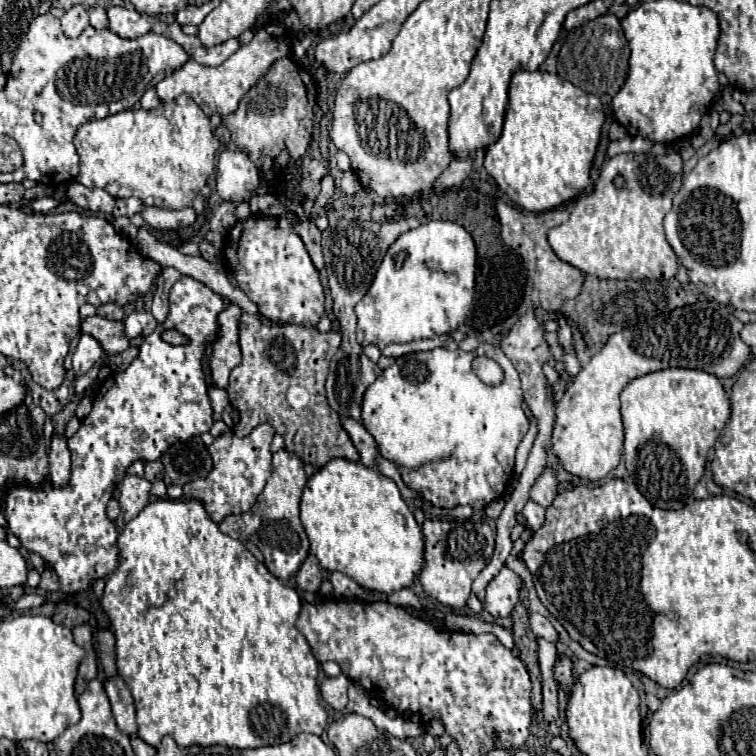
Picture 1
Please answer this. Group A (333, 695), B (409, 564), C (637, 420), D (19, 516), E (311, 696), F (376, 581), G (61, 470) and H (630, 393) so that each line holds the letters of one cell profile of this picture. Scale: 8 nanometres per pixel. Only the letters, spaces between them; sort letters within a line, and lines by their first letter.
A
B F
C H
D
E
G

